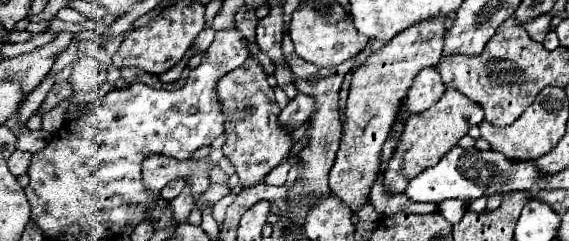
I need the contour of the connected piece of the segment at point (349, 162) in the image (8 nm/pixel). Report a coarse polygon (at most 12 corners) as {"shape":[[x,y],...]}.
{"shape":[[418,23],[352,75],[330,193],[370,203],[382,145],[414,77],[442,57]]}

